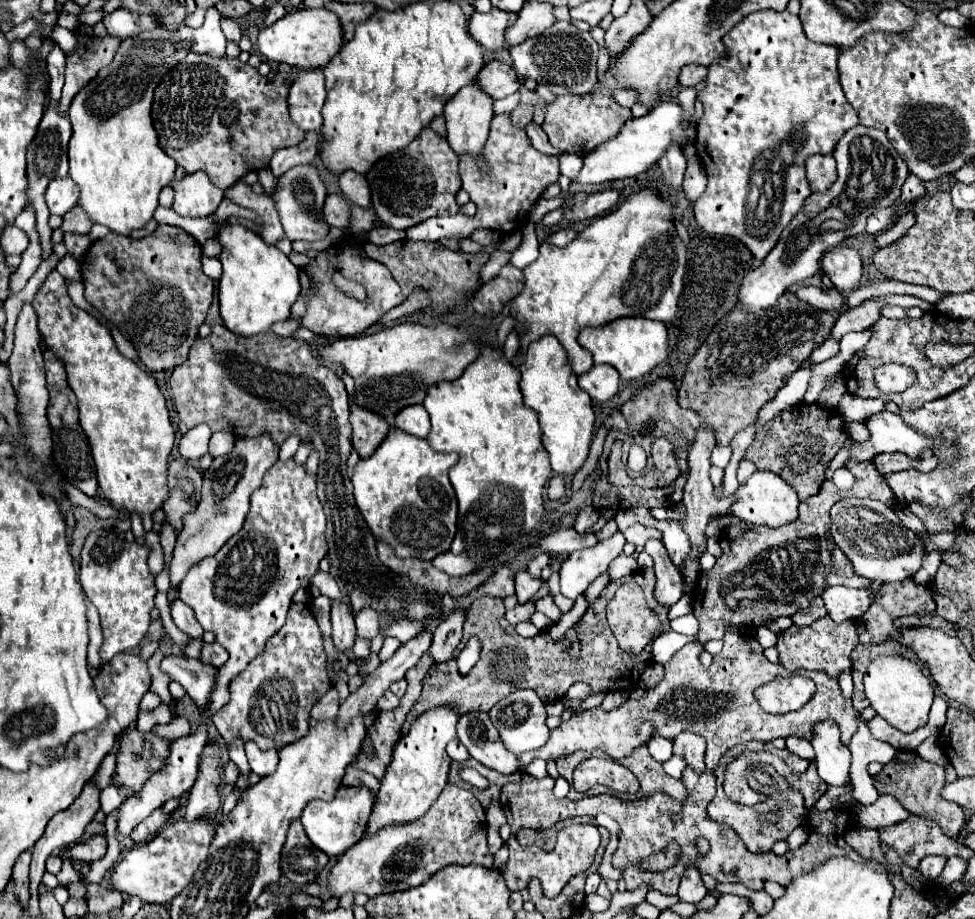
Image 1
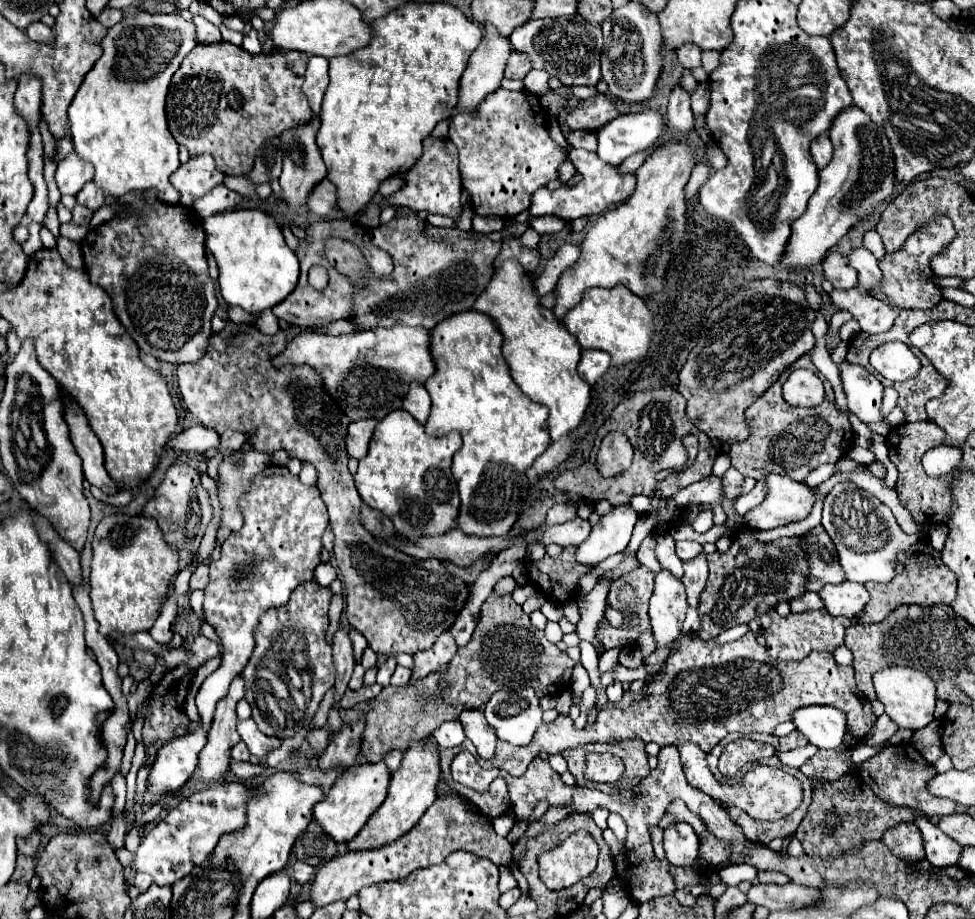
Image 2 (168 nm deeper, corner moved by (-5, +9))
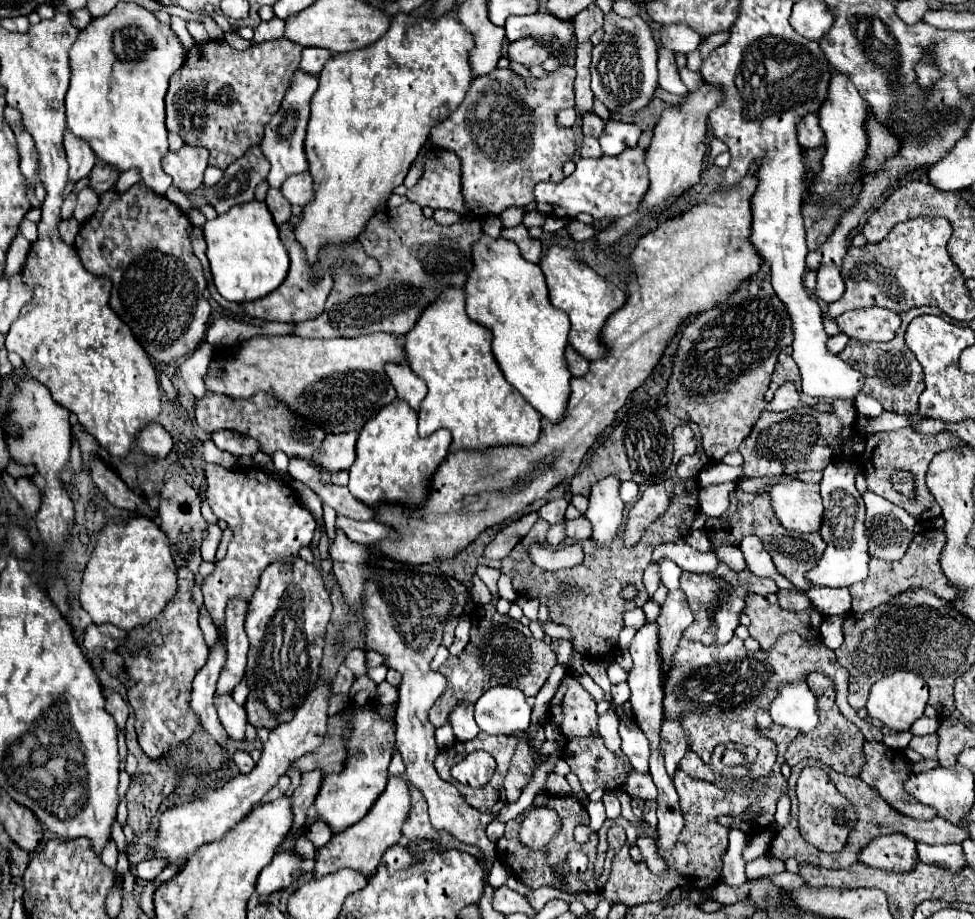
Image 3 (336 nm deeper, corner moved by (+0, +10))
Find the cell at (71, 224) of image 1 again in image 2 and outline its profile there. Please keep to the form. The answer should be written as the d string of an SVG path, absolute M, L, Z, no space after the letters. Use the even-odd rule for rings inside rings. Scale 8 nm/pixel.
M88 181L88 183L82 187L82 191L76 195L76 201L78 201L80 205L96 211L96 209L102 207L102 203L104 203L104 191L98 189L94 181Z

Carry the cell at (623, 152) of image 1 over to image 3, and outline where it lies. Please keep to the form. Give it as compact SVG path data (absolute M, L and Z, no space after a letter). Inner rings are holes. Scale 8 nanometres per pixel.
M607 120L603 134L599 136L599 144L601 144L605 156L617 156L627 148L635 148L641 134L643 134L643 130L637 124Z

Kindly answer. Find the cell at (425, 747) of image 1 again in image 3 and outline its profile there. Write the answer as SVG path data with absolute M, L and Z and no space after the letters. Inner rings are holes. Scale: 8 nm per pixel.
M391 776L387 782L385 792L377 798L373 808L367 812L363 820L359 820L355 826L349 826L347 830L335 834L327 846L323 846L317 852L317 862L315 862L315 876L325 876L331 874L339 868L353 868L363 874L373 874L377 870L383 854L389 850L389 846L395 846L399 838L403 836L401 828L403 822L407 820L407 814L411 810L411 792L409 792L409 782L405 776Z

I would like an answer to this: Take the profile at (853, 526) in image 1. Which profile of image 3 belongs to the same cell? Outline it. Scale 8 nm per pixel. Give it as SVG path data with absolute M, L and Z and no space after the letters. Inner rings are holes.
M831 462L831 466L823 470L821 498L825 512L819 534L827 544L827 548L821 560L817 562L815 570L807 572L809 582L813 582L813 586L843 588L851 586L853 582L865 580L869 574L869 560L871 560L871 556L867 556L867 530L863 526L865 502L855 488L855 472L849 468L847 462Z

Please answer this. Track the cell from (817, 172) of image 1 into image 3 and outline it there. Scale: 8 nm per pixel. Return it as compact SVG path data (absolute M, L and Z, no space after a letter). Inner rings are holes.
M809 114L801 120L801 124L797 126L797 138L799 138L799 144L805 148L805 150L817 150L825 144L825 134L819 126L819 118Z

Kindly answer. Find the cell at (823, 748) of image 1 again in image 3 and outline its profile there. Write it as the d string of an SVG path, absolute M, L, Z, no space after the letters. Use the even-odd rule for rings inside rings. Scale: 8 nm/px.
M803 682L779 690L777 698L771 702L769 714L775 724L795 728L801 734L809 734L821 724L817 698Z

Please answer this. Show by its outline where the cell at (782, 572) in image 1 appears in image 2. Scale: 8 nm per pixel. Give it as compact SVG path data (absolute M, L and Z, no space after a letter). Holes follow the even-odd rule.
M744 529L728 553L706 555L706 561L710 575L700 595L700 629L696 631L704 641L716 639L724 629L748 623L762 615L764 609L780 601L796 599L806 591L808 563L804 563L804 555L800 555L800 537L784 537L762 545L750 539L750 529Z

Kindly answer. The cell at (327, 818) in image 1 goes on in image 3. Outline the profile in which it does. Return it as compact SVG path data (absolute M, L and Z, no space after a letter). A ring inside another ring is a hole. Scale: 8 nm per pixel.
M369 706L353 710L353 732L347 734L347 764L341 774L327 774L323 778L321 790L315 798L315 808L319 812L319 818L331 826L333 834L343 832L347 826L357 824L369 808L375 804L375 800L381 796L381 792L387 786L387 766L391 762L393 750L395 750L395 728L389 720L381 718L375 710L369 710Z

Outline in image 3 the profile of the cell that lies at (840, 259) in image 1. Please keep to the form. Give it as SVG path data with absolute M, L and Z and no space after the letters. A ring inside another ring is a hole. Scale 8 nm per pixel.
M821 266L817 270L817 290L815 296L825 302L835 302L843 296L845 282L839 266Z

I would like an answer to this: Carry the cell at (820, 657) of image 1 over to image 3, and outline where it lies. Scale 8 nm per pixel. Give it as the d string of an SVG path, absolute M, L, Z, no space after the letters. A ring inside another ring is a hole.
M751 594L745 600L745 614L751 618L749 634L759 640L761 650L771 650L779 636L797 632L801 638L817 638L823 616L815 608L787 612L767 602L765 596Z

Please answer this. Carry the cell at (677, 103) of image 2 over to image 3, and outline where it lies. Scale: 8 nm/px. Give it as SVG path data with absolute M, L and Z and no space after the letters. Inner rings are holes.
M667 48L659 50L659 64L657 66L659 66L659 86L665 92L681 94L681 96L685 96L689 92L679 78L679 68L675 64L675 54L671 50L667 50Z

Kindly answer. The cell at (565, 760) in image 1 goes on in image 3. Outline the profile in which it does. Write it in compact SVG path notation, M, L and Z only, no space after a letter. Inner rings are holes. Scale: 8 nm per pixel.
M599 734L591 736L591 738L573 738L567 742L565 746L565 754L563 754L565 762L571 766L571 772L579 778L581 782L581 788L591 794L593 790L601 788L601 790L607 790L607 792L613 792L615 788L621 788L625 784L625 778L633 772L633 766L629 762L629 758L623 754L623 756L617 756L613 754L603 738Z

